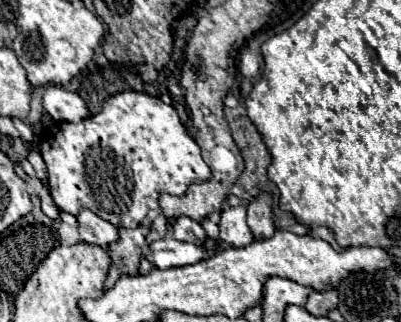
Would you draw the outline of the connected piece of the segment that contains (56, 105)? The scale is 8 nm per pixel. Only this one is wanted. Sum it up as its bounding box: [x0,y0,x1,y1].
[42,85,88,123]

